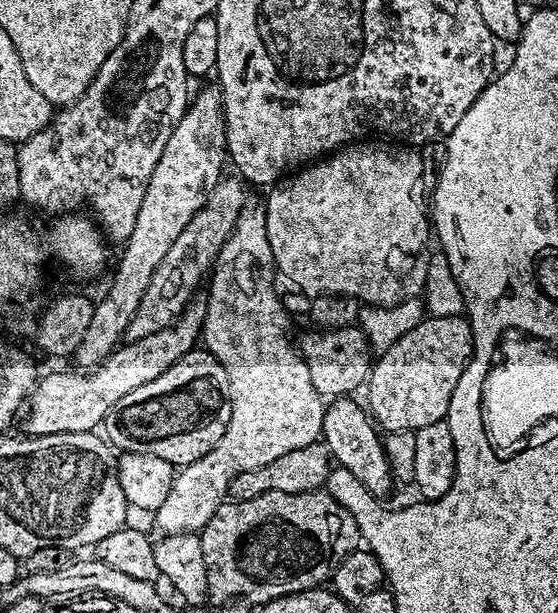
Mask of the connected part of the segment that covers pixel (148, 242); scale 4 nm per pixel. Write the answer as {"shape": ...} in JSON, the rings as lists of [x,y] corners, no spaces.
{"shape":[[[214,85],[207,86],[196,98],[194,95],[188,101],[186,112],[177,128],[173,128],[173,136],[169,136],[169,144],[165,144],[165,152],[161,152],[161,160],[157,160],[157,168],[153,168],[153,176],[149,176],[149,188],[145,188],[145,200],[141,200],[137,224],[133,224],[133,232],[122,243],[123,255],[111,278],[111,287],[103,299],[95,302],[93,320],[89,320],[89,328],[74,352],[73,362],[80,371],[94,370],[120,345],[132,316],[137,312],[137,304],[141,304],[141,296],[145,296],[149,279],[153,272],[157,272],[157,264],[161,264],[173,240],[181,236],[185,224],[193,220],[195,213],[205,204],[207,194],[219,183],[227,157],[223,99]]]}

